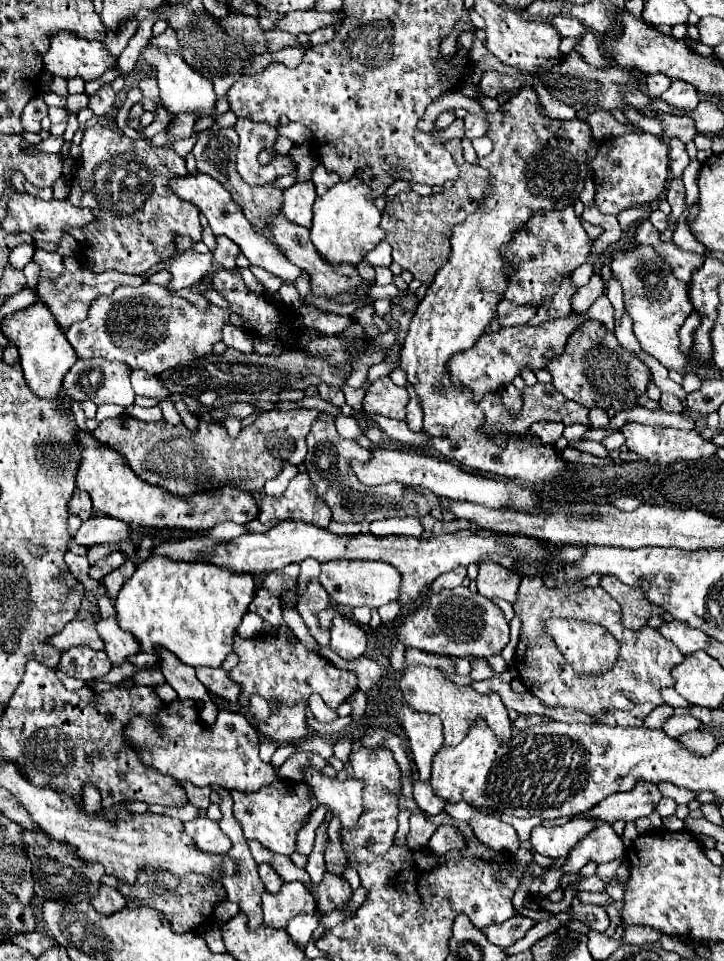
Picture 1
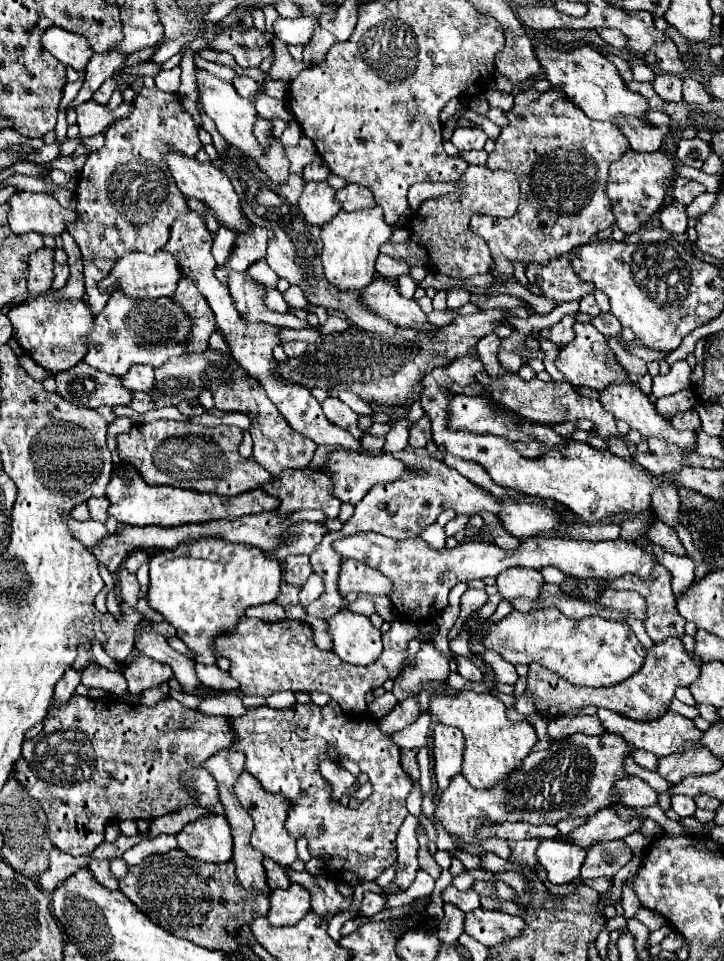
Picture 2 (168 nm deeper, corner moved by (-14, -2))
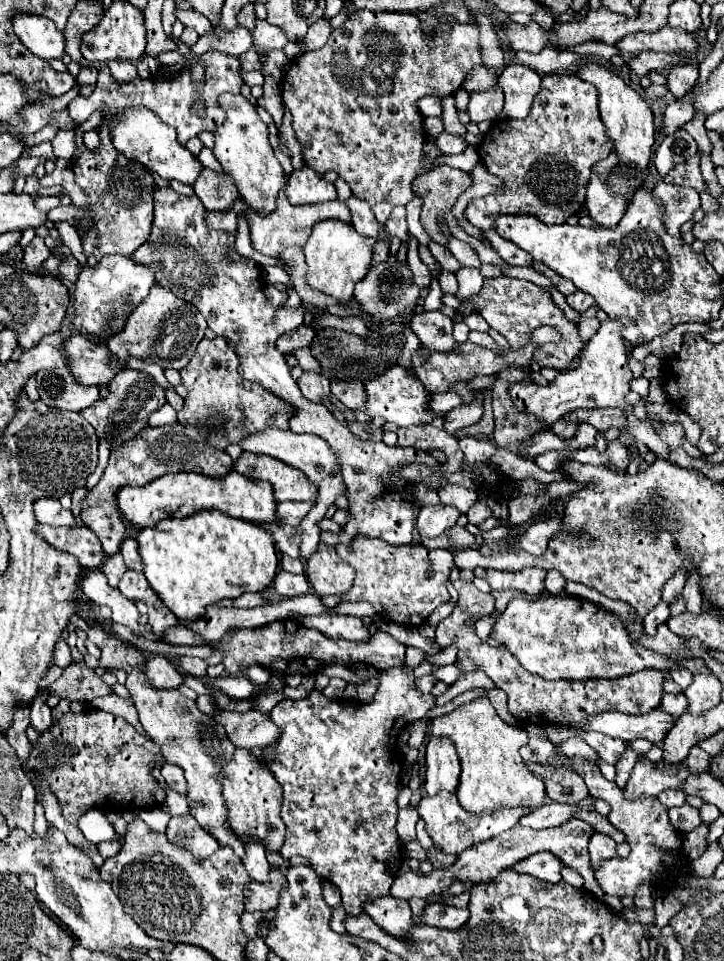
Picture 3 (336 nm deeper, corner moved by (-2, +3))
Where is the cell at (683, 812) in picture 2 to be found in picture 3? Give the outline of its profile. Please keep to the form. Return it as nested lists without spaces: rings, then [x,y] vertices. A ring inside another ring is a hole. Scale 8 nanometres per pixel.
[[[666,789],[666,791],[662,791],[662,793],[658,795],[658,801],[660,801],[662,805],[666,805],[666,807],[676,807],[676,805],[684,805],[684,803],[686,803],[684,797],[686,797],[686,795],[684,795],[682,791],[678,791],[678,789]]]

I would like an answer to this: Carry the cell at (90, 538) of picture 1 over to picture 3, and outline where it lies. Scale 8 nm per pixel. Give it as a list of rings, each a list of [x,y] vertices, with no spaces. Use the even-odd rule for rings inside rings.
[[[42,497],[34,501],[34,515],[38,519],[38,523],[46,523],[52,527],[62,527],[62,525],[84,525],[82,521],[74,521],[72,513],[66,511],[58,499],[50,499],[50,497]]]

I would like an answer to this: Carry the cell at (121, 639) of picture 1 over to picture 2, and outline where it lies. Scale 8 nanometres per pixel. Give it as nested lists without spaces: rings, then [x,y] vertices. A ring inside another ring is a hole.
[[[140,654],[136,660],[126,664],[124,676],[128,682],[128,690],[132,694],[138,694],[138,692],[154,688],[162,682],[168,682],[168,678],[172,676],[172,668]]]

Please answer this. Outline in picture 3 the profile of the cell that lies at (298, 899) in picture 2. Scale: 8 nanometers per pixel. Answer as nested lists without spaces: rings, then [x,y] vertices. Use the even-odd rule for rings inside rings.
[[[278,869],[270,871],[270,879],[266,883],[250,881],[246,887],[246,909],[248,911],[270,911],[278,907],[278,897],[280,897],[284,883],[286,883],[286,877]]]

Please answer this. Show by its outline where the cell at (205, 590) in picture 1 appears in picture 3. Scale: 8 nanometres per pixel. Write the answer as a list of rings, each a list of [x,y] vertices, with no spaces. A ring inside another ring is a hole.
[[[200,511],[200,513],[194,513],[194,515],[184,517],[184,519],[164,519],[164,521],[158,521],[158,523],[152,525],[152,527],[140,529],[136,541],[138,541],[138,547],[140,547],[140,555],[142,555],[142,561],[144,561],[144,575],[146,575],[148,583],[150,583],[152,589],[160,595],[160,599],[164,601],[164,605],[166,605],[176,617],[180,617],[182,621],[186,621],[186,619],[188,619],[188,621],[194,621],[194,619],[202,617],[206,605],[218,603],[218,601],[222,601],[222,599],[236,599],[236,597],[240,597],[240,595],[246,593],[246,591],[250,591],[250,593],[264,591],[264,589],[270,585],[270,581],[276,577],[276,571],[278,571],[278,555],[276,555],[276,547],[274,547],[274,539],[272,539],[270,531],[266,533],[260,525],[254,525],[254,523],[250,523],[250,521],[244,521],[244,519],[234,519],[234,517],[224,515],[224,513],[220,513],[220,511]]]

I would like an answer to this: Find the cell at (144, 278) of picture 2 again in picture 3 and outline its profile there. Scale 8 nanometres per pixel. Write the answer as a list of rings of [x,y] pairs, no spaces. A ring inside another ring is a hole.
[[[104,255],[96,267],[86,267],[74,289],[74,313],[70,321],[70,333],[88,337],[92,343],[106,343],[114,333],[120,333],[126,319],[142,303],[154,285],[154,271],[150,267],[134,263],[130,257]],[[102,339],[102,341],[98,341]]]

